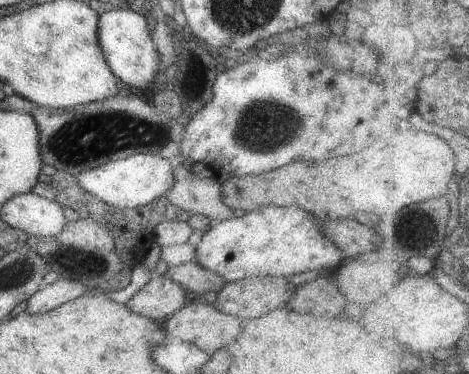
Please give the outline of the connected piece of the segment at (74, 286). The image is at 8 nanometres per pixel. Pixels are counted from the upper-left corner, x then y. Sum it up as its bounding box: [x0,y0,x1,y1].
[25,277,88,315]

